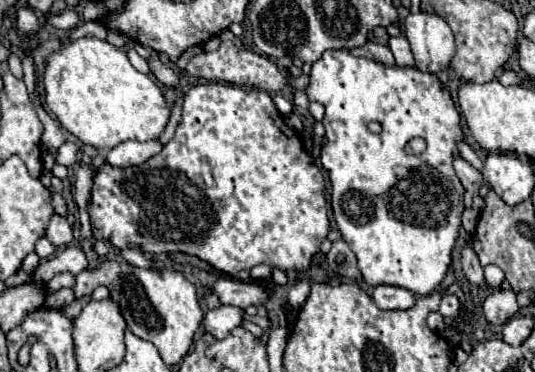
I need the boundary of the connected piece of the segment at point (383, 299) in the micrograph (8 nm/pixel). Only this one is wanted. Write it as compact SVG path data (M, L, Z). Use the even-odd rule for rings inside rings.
M376 285L372 299L380 309L410 309L414 307L414 295L408 289L396 285Z

